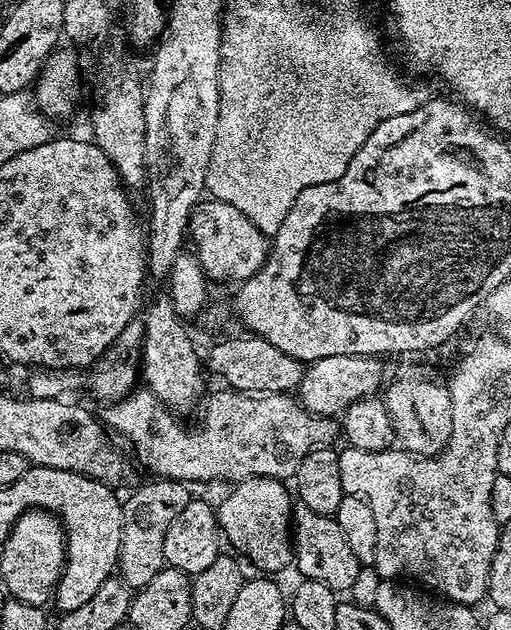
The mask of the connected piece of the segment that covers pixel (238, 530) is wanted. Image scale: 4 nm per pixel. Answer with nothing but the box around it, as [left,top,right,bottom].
[216,477,294,575]

